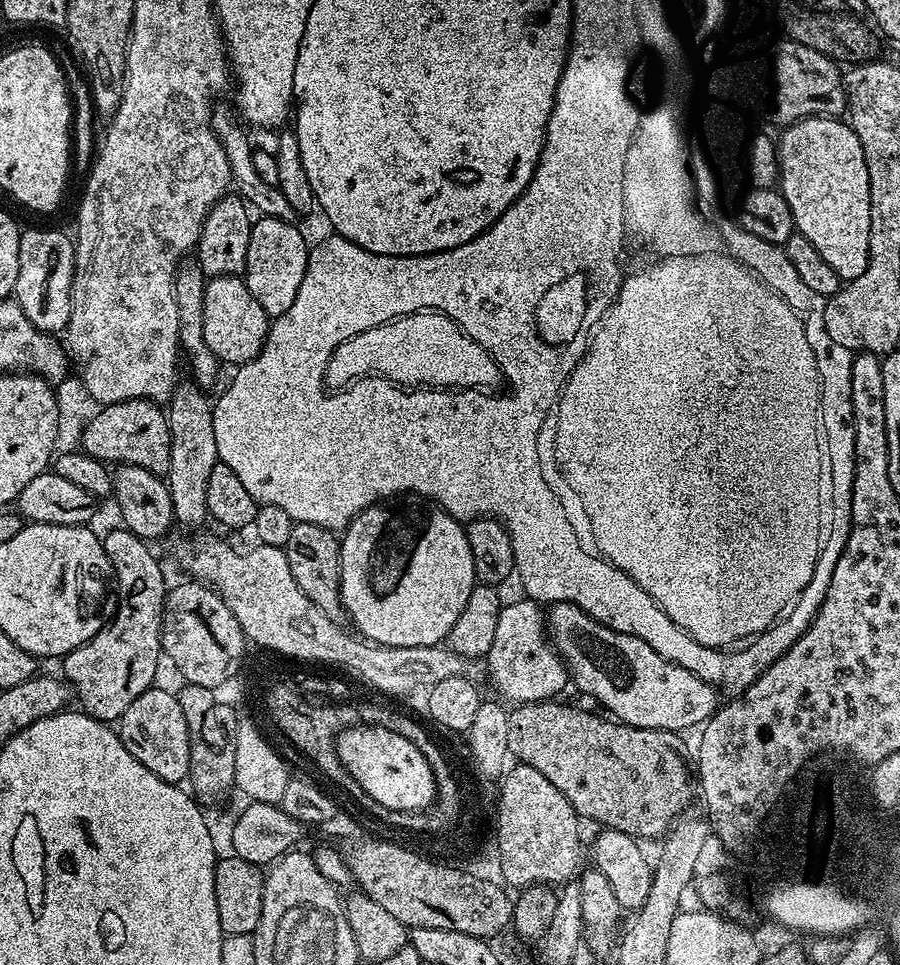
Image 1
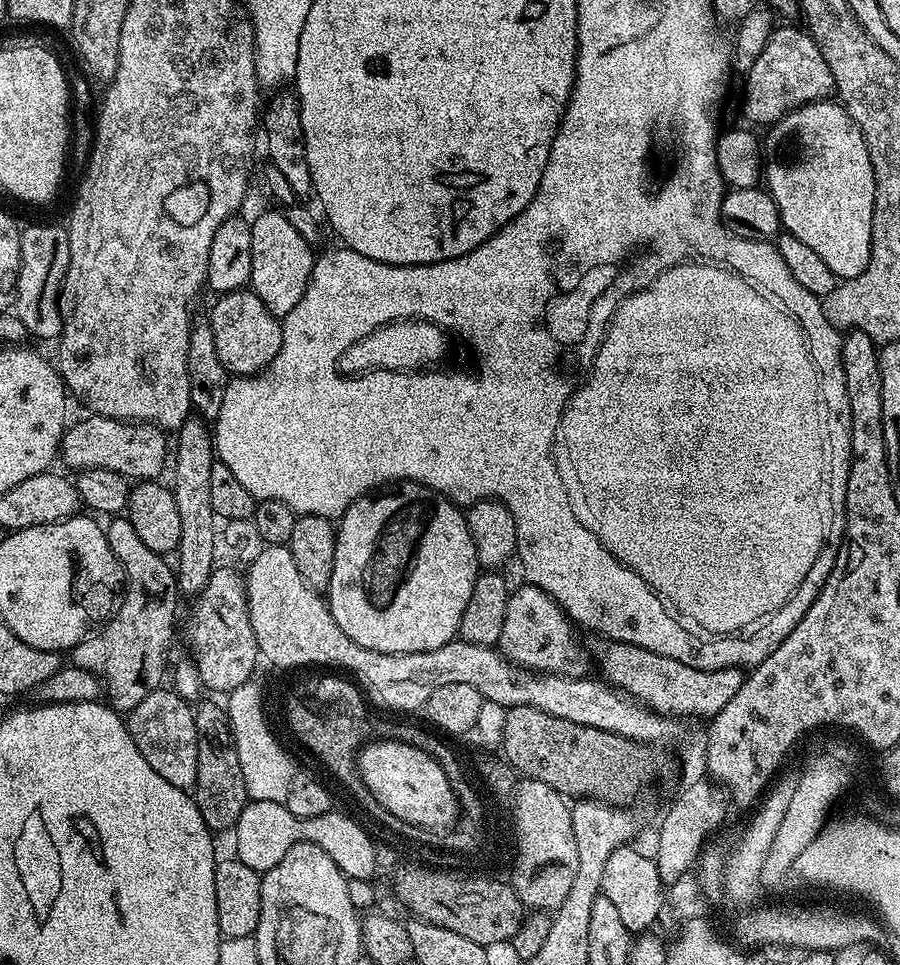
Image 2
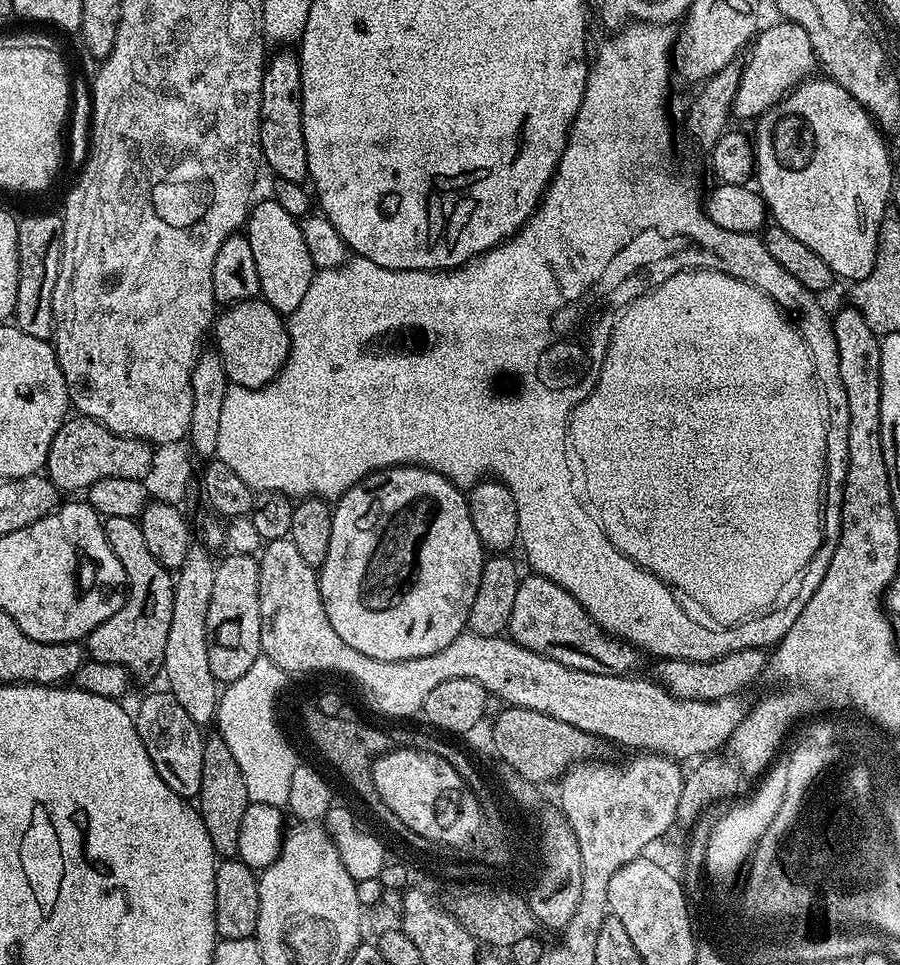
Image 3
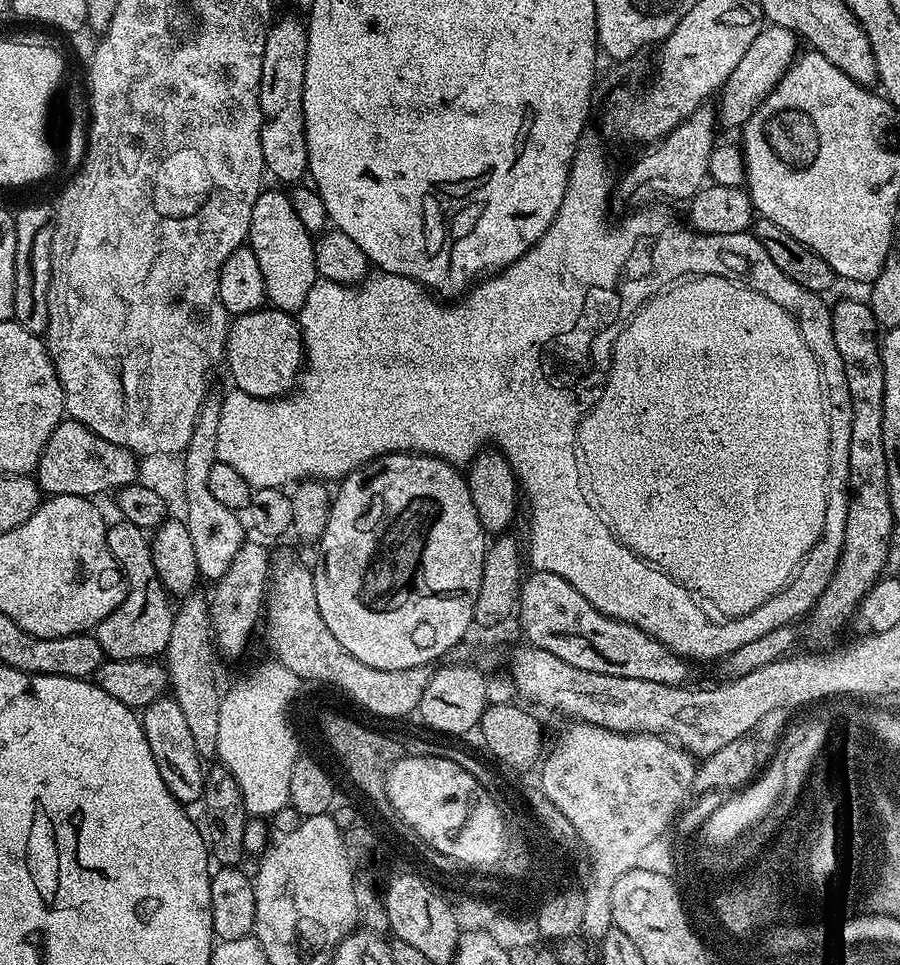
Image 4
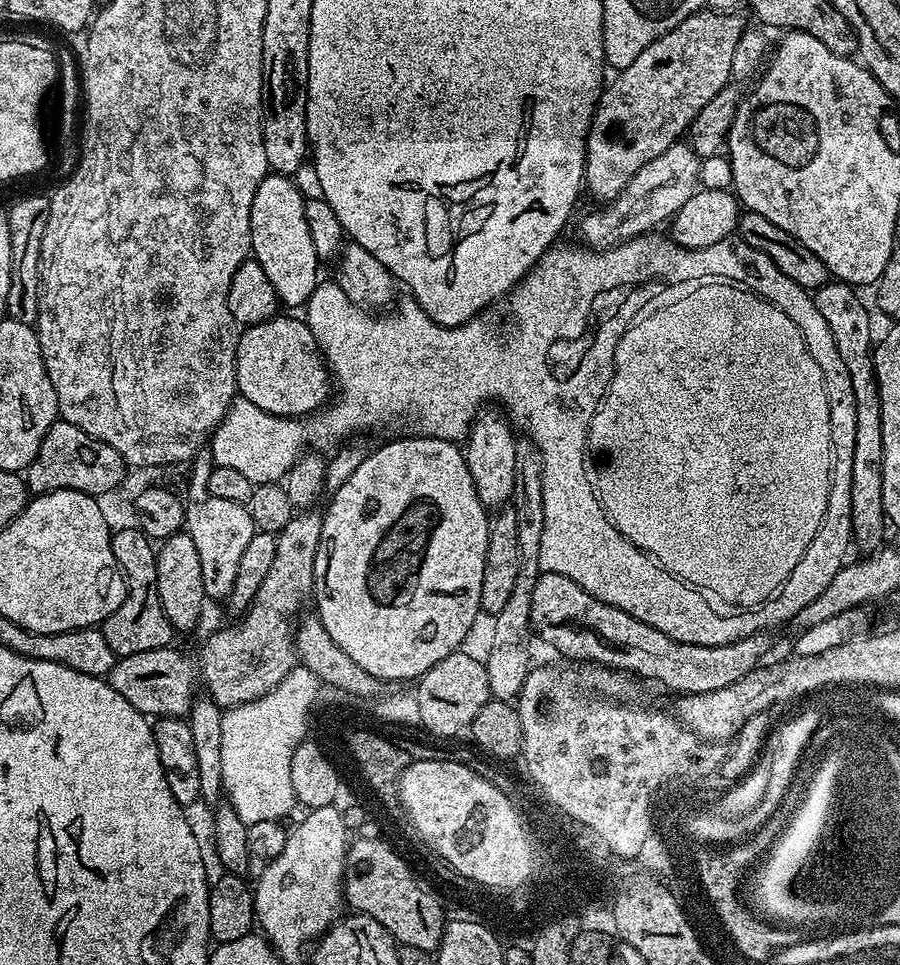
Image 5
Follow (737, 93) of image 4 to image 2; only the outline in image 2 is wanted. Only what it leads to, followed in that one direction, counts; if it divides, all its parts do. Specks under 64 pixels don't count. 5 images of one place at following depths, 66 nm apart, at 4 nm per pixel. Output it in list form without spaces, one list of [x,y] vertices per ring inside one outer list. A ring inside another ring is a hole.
[[[773,27],[772,36],[766,42],[765,49],[750,67],[746,75],[748,89],[744,92],[744,116],[749,125],[777,124],[788,112],[811,104],[813,100],[827,100],[833,95],[836,83],[822,58],[819,48],[803,27]]]

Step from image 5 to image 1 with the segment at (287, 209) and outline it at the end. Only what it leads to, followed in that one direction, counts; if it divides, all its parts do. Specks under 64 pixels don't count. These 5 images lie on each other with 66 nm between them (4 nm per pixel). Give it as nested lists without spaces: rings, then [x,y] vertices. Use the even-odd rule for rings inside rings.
[[[263,215],[252,225],[250,250],[246,250],[246,266],[242,278],[246,282],[250,294],[254,294],[254,298],[258,298],[258,306],[262,306],[262,310],[266,310],[266,314],[270,318],[281,316],[286,314],[286,310],[290,310],[290,305],[294,303],[294,298],[298,294],[298,286],[302,286],[302,278],[306,274],[310,244],[309,241],[304,241],[304,236],[298,229],[296,224],[287,224],[280,221],[278,217]]]

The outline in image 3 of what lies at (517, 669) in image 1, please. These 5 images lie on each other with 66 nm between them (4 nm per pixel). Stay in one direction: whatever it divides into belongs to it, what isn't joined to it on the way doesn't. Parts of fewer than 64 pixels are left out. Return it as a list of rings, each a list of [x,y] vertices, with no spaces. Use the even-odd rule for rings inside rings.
[[[535,574],[525,575],[520,581],[507,635],[526,650],[534,650],[554,662],[562,662],[562,666],[590,674],[627,676],[637,671],[635,668],[642,659],[636,645],[602,631],[584,607],[569,592],[562,590],[562,586]]]

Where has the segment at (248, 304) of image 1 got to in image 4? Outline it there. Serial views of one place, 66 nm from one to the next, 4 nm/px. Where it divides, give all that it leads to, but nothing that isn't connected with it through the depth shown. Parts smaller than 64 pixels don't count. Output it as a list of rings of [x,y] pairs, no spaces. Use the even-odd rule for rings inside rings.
[[[265,306],[235,317],[228,325],[228,341],[226,342],[226,369],[232,375],[237,389],[250,394],[259,400],[275,400],[291,393],[297,387],[298,377],[302,372],[304,358],[304,339],[300,336],[299,323],[289,313],[279,312],[278,309]]]

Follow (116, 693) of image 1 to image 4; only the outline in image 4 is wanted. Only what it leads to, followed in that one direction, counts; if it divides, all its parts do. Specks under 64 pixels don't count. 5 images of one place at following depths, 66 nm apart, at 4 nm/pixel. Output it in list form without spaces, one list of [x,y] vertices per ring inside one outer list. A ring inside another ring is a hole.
[[[116,518],[116,521],[108,524],[106,542],[110,554],[119,562],[124,578],[128,581],[128,592],[124,595],[124,601],[101,624],[96,625],[95,638],[102,646],[105,657],[110,660],[150,660],[163,657],[170,642],[174,604],[158,578],[158,570],[154,570],[149,533],[134,526],[134,522]]]

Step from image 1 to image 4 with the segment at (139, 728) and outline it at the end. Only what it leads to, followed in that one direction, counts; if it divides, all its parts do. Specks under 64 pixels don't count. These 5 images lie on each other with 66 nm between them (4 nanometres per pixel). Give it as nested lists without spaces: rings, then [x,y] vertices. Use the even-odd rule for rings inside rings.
[[[161,698],[149,704],[142,712],[142,723],[144,733],[146,734],[146,742],[150,742],[150,754],[154,754],[154,762],[158,762],[158,770],[162,774],[162,782],[166,782],[166,786],[174,794],[174,798],[185,806],[191,806],[192,803],[199,801],[204,795],[204,777],[206,775],[205,765],[202,758],[198,754],[198,746],[194,746],[194,737],[190,735],[190,729],[186,722],[186,717],[182,715],[182,706],[178,706],[178,702],[171,698]]]

